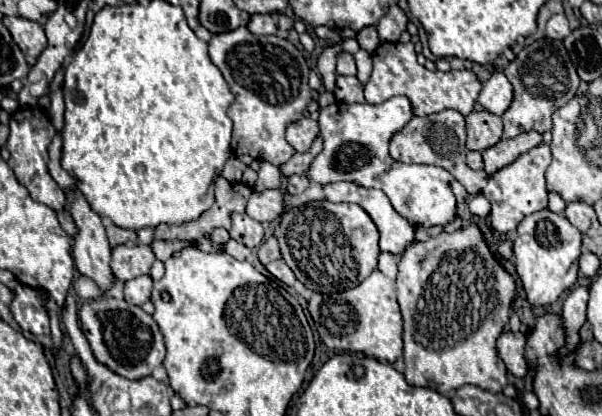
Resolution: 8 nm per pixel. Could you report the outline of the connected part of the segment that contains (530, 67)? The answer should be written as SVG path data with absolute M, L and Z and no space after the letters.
M539 39L529 47L525 47L523 51L519 51L503 73L509 77L515 89L515 99L511 107L503 113L503 125L505 125L503 137L507 139L529 129L535 129L539 133L551 131L553 127L551 115L577 95L577 87L581 83L569 57L565 55L563 43L549 39Z

